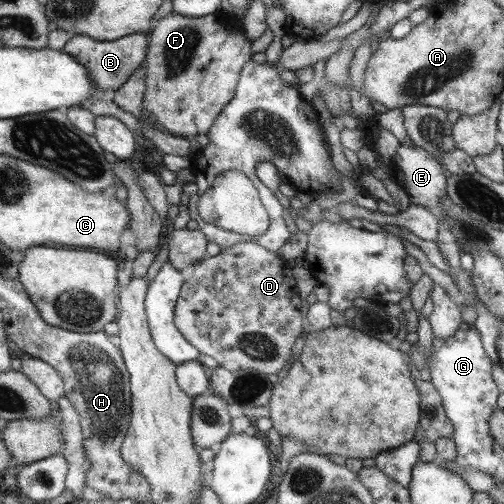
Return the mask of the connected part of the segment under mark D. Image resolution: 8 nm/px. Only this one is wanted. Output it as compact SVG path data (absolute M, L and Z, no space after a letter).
M248 242L225 245L215 256L205 256L188 270L183 298L174 308L174 325L183 330L191 346L199 346L218 366L229 372L239 368L279 377L301 334L305 304L293 280L291 269L266 247Z

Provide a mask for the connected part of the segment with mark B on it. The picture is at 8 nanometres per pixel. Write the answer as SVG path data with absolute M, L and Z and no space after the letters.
M134 33L127 35L127 37L116 39L115 41L95 40L85 35L72 35L72 38L63 46L62 51L65 54L71 55L71 58L75 58L75 60L85 67L87 76L91 78L91 82L95 86L95 91L102 92L119 89L127 81L127 78L139 66L143 65L148 49L148 36Z

